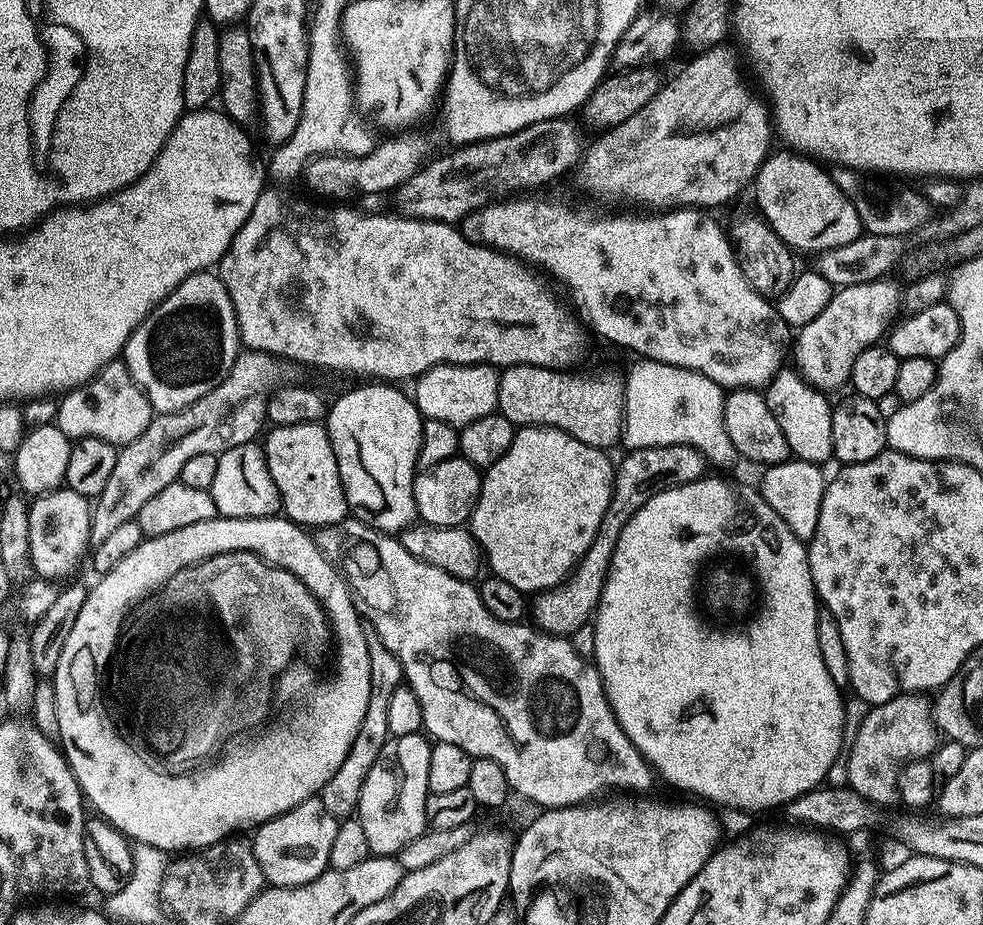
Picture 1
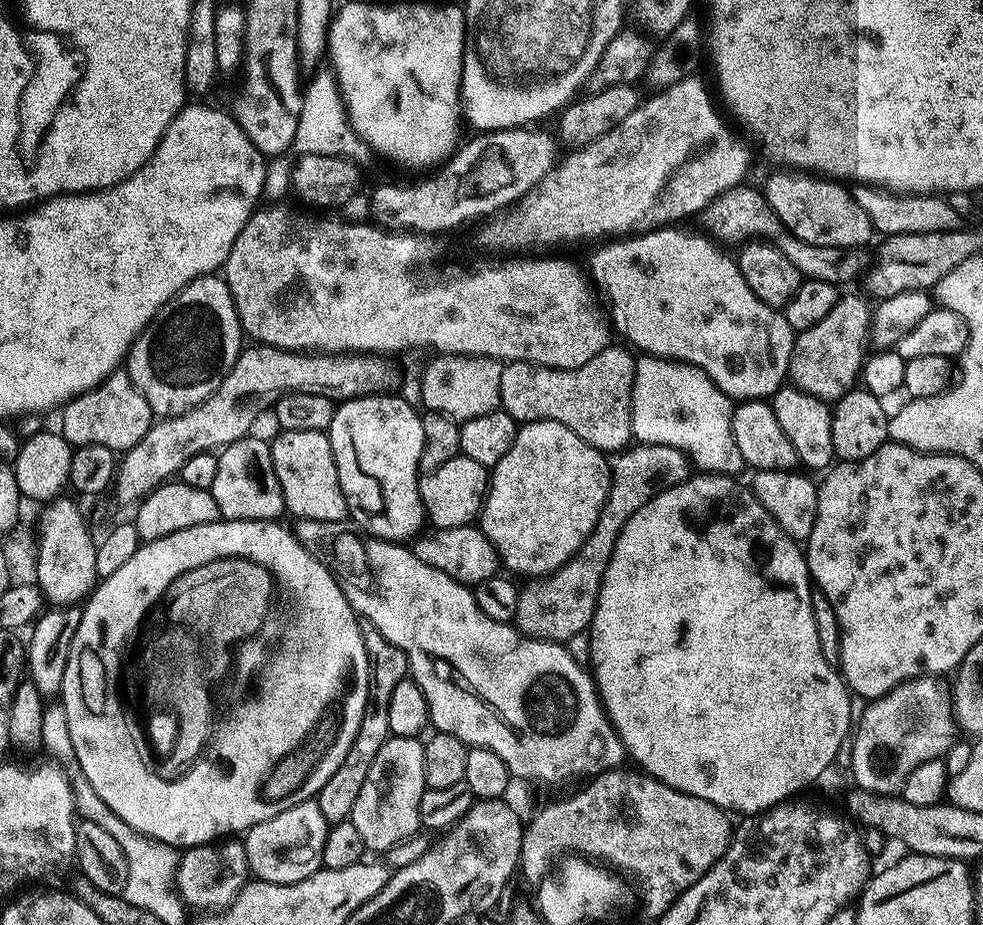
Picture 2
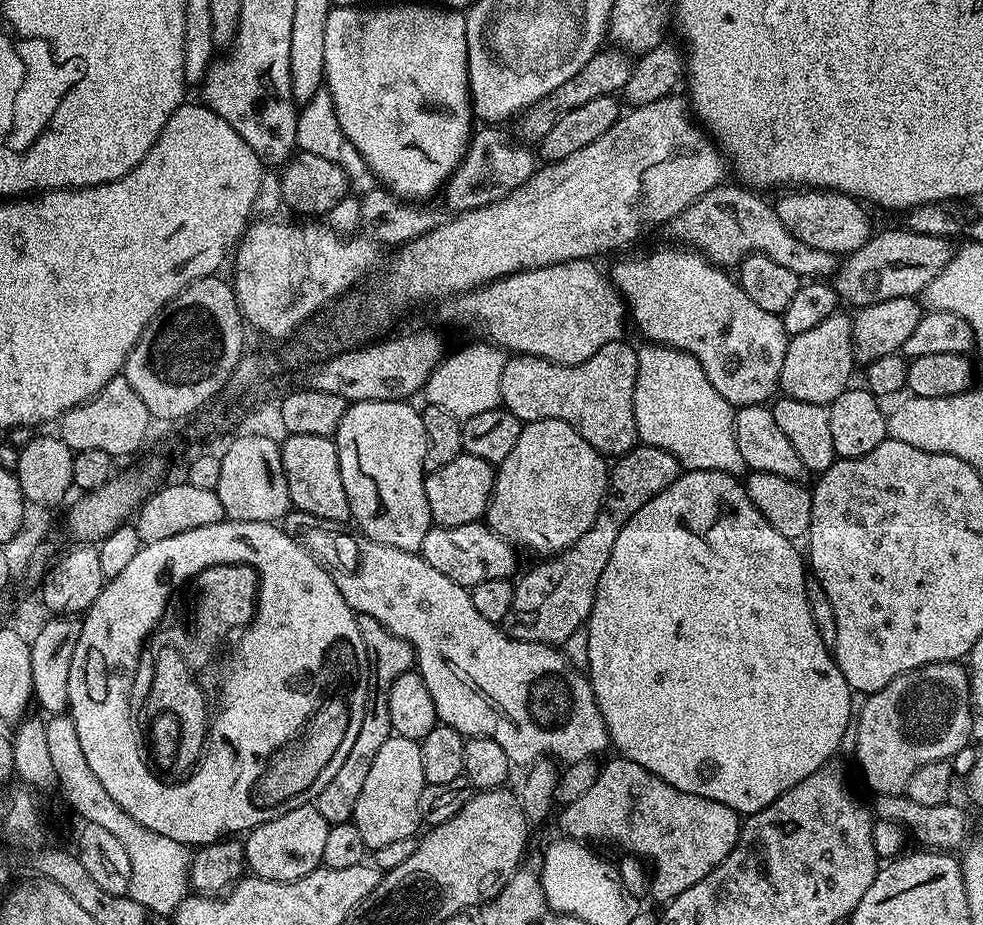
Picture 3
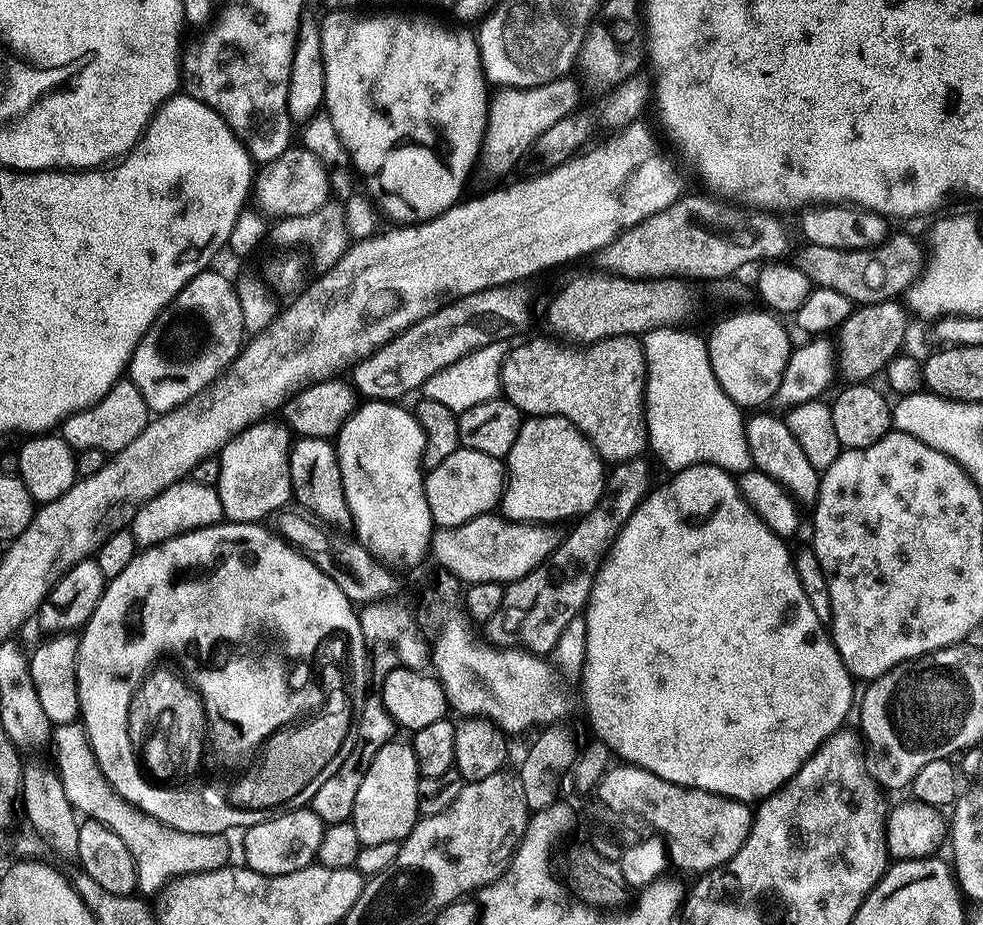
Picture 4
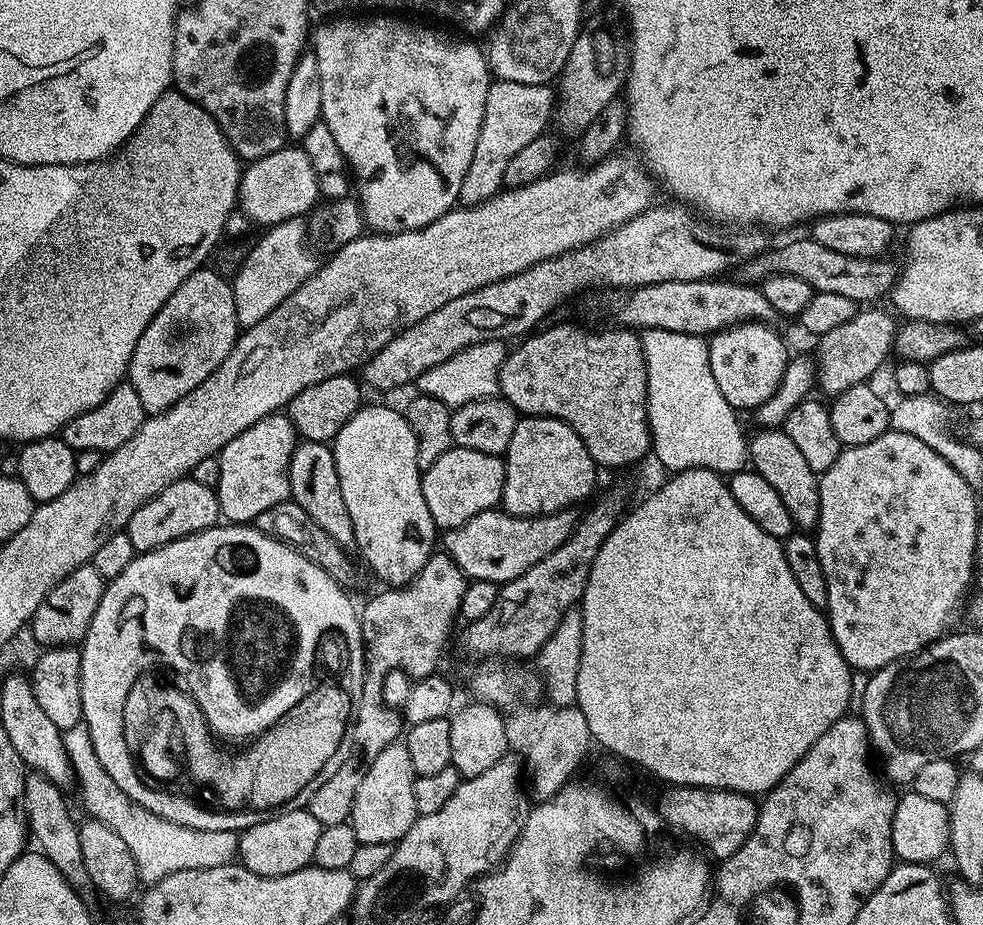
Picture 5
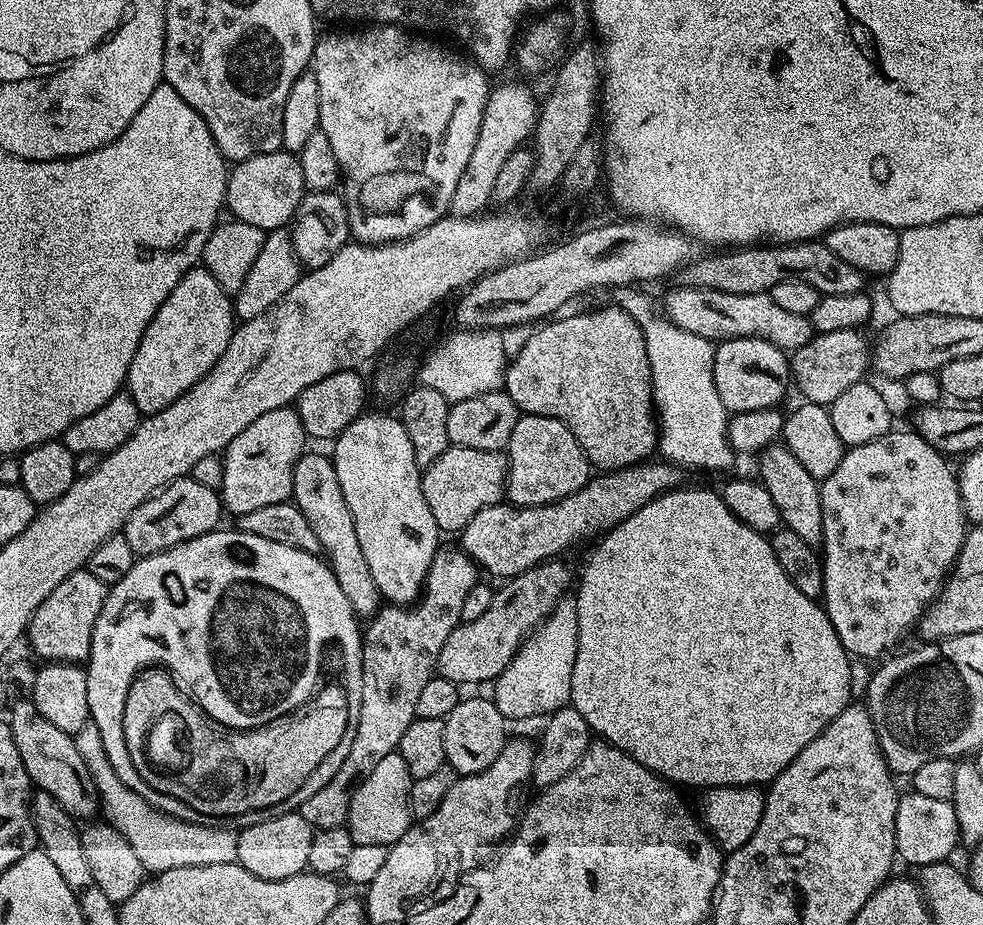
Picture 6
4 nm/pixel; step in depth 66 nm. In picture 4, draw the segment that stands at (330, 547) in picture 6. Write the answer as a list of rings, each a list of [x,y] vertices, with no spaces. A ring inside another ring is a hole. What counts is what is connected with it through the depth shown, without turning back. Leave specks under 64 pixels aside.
[[[309,436],[297,439],[291,445],[288,461],[290,462],[290,482],[295,503],[300,503],[301,505],[297,505],[305,513],[311,514],[325,525],[351,525],[352,515],[350,514],[350,506],[346,502],[340,463],[336,457],[333,441],[319,440]]]

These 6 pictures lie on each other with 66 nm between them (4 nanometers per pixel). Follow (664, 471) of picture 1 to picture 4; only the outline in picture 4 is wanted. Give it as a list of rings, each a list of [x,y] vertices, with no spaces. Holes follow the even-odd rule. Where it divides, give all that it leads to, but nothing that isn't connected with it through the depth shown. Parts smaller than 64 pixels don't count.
[[[638,455],[632,460],[619,461],[613,467],[616,469],[613,472],[611,469],[607,473],[606,487],[596,508],[571,525],[572,533],[561,539],[560,544],[550,553],[544,563],[530,570],[530,574],[518,578],[513,584],[505,587],[502,606],[498,606],[498,614],[494,614],[494,618],[490,621],[490,628],[501,636],[499,637],[501,641],[515,642],[519,647],[537,654],[551,653],[555,649],[558,638],[562,638],[562,630],[566,630],[566,626],[570,626],[570,622],[574,622],[574,618],[585,611],[588,595],[594,586],[594,578],[598,574],[600,563],[612,549],[612,543],[616,541],[616,536],[622,530],[622,526],[626,526],[630,514],[634,514],[634,510],[648,497],[654,487],[652,468],[644,459],[643,455]]]

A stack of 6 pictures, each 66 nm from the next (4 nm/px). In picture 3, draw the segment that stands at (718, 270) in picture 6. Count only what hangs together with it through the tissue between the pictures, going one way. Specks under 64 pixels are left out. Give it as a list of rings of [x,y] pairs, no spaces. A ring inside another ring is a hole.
[[[907,226],[877,231],[862,247],[843,257],[842,267],[834,277],[834,287],[841,301],[848,303],[849,300],[855,306],[886,302],[890,298],[916,298],[942,274],[953,251],[953,241],[946,236],[913,232]]]

